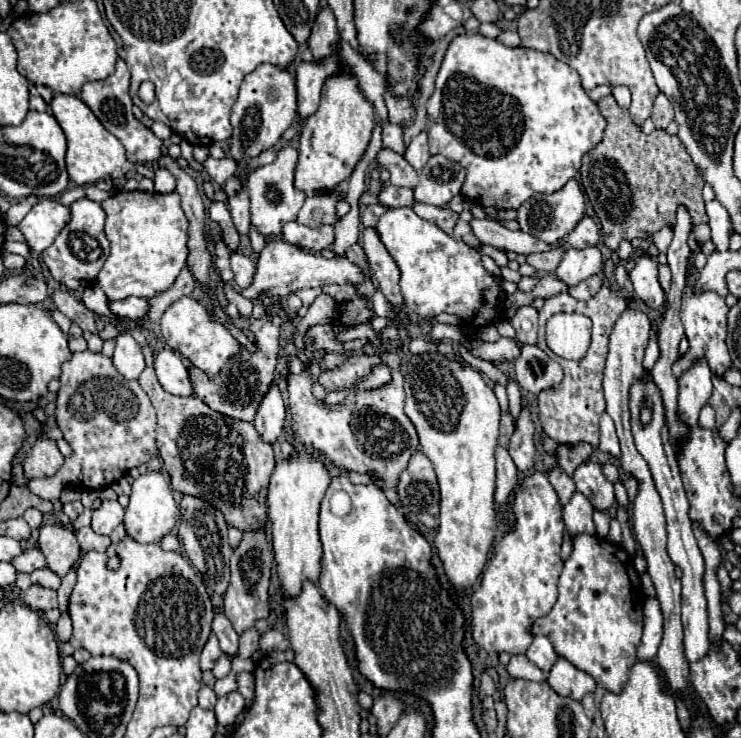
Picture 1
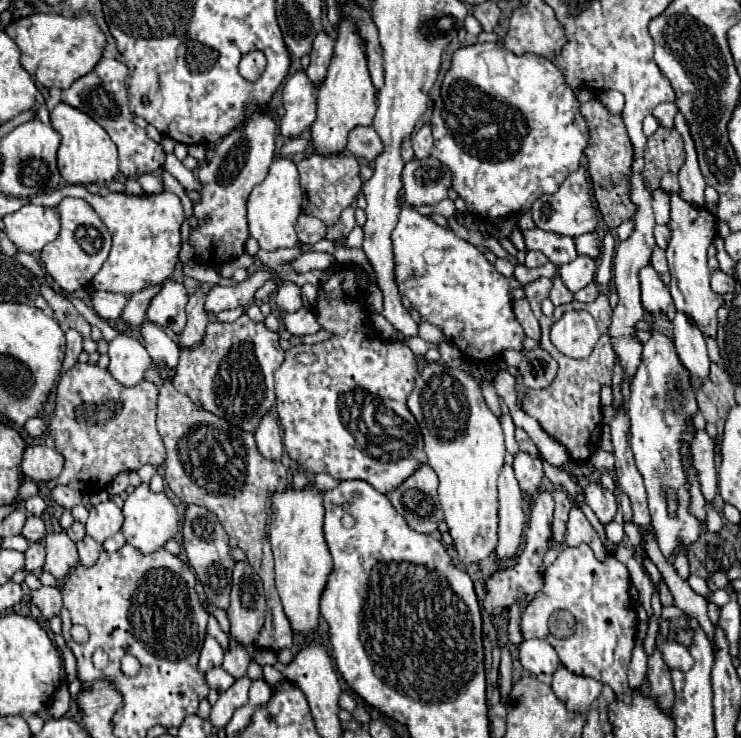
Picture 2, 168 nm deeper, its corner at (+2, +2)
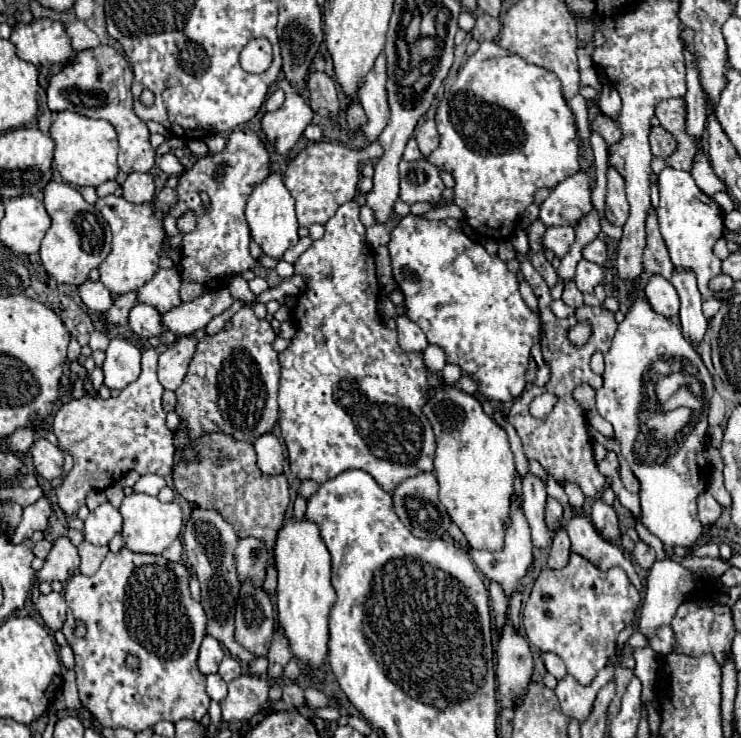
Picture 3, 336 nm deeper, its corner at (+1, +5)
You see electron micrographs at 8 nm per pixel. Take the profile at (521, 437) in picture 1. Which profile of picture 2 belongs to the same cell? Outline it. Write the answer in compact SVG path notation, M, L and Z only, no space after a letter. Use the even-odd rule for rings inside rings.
M517 452L515 460L513 460L513 470L515 470L515 476L517 476L523 492L527 492L531 496L539 490L541 480L543 480L543 470L541 470L539 458L535 458L527 452Z

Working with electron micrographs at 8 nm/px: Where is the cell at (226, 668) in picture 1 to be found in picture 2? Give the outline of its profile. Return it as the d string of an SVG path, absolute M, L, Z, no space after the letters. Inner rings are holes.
M217 666L217 668L211 668L211 670L207 672L207 682L209 682L209 686L215 688L217 692L223 692L223 690L227 690L227 688L235 682L235 678L233 678L227 670L223 670L221 666Z

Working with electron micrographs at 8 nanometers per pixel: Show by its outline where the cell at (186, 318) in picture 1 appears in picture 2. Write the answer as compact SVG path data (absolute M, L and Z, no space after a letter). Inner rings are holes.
M167 280L163 282L161 292L151 300L147 320L171 328L175 334L181 334L185 328L185 306L187 306L185 286L175 280Z

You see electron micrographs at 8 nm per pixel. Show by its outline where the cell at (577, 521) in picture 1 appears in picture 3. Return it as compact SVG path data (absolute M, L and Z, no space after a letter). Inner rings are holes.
M578 515L578 517L572 517L566 525L564 525L570 541L572 541L572 551L586 557L592 565L596 565L598 569L606 571L610 567L622 567L630 581L642 589L640 585L640 579L632 567L632 563L628 559L624 559L622 551L618 545L614 543L608 543L600 537L600 533L596 533L592 521L584 515Z

